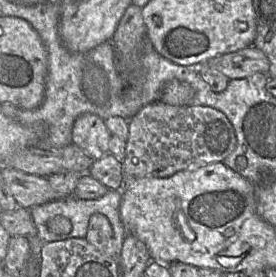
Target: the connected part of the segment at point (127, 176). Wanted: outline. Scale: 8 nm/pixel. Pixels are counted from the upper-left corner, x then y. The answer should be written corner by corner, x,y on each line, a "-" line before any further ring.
155,101
143,106
128,122
123,187
136,179
168,178
187,168
222,162
236,146
232,124
223,112
210,106
175,106

